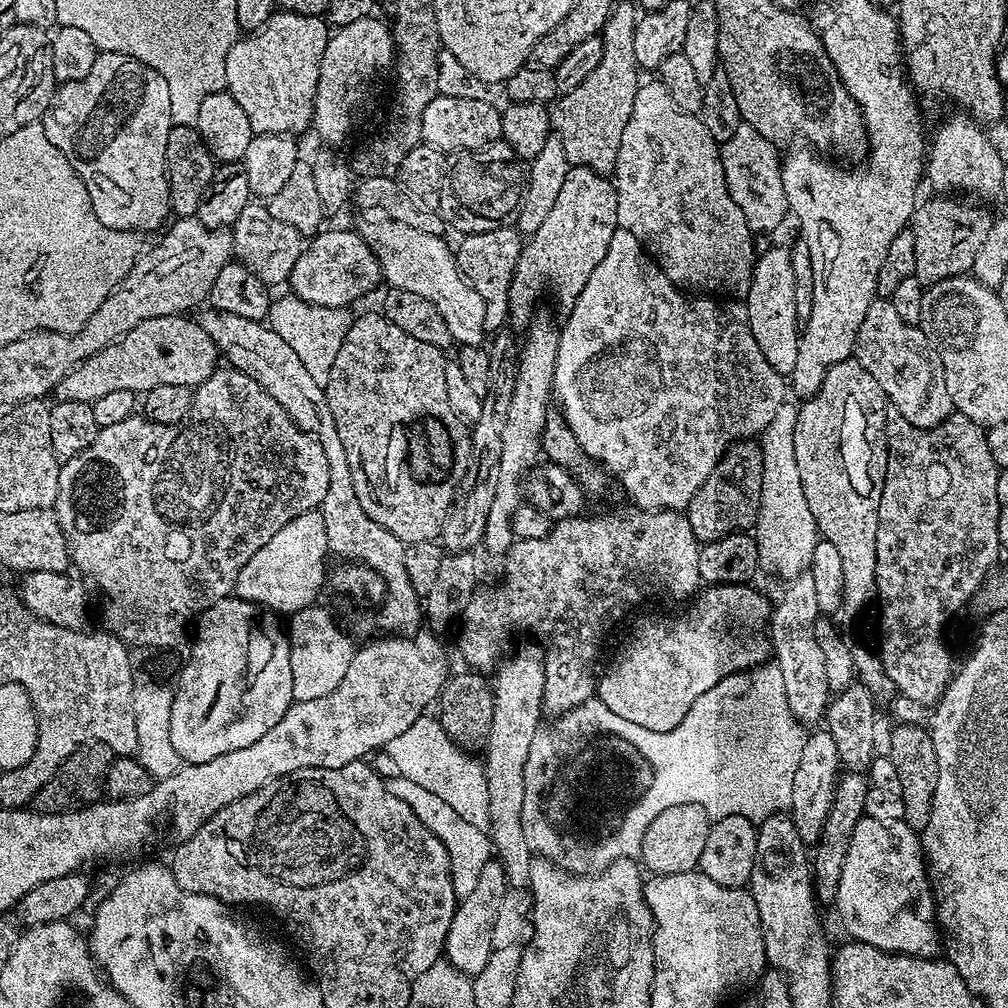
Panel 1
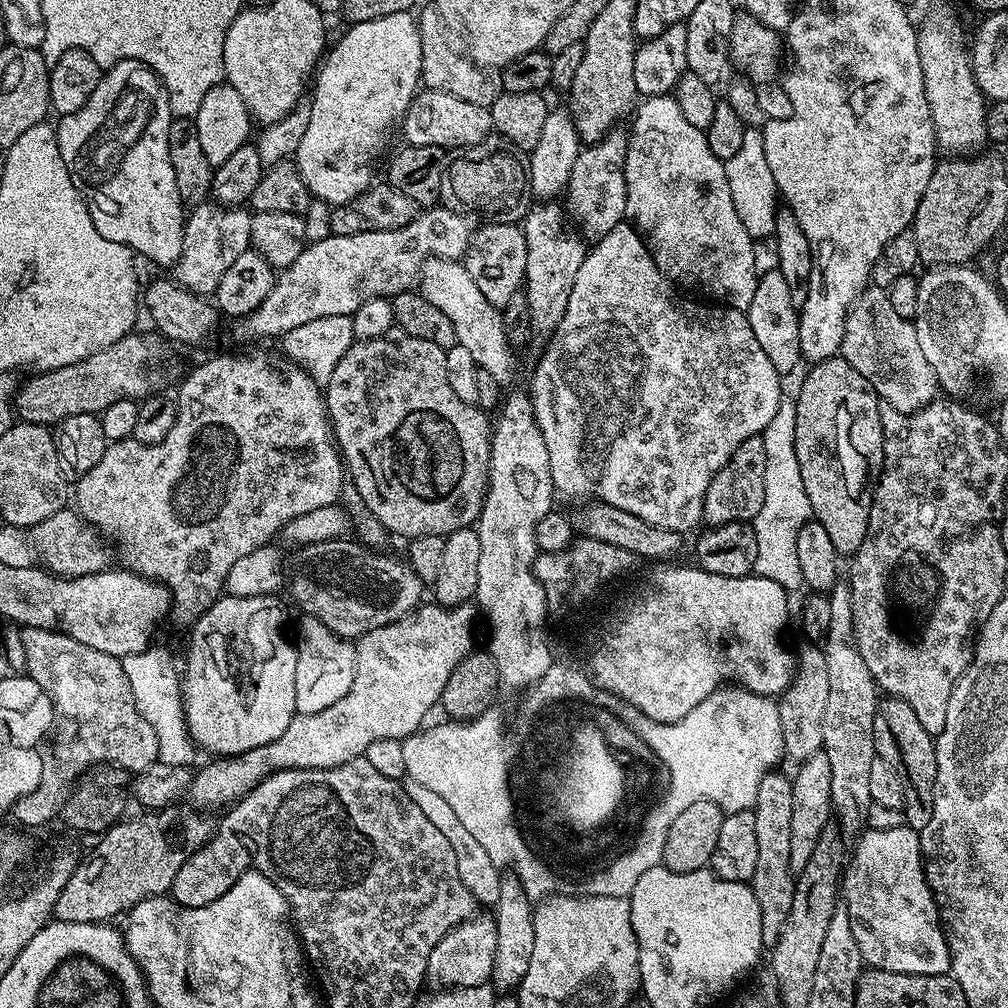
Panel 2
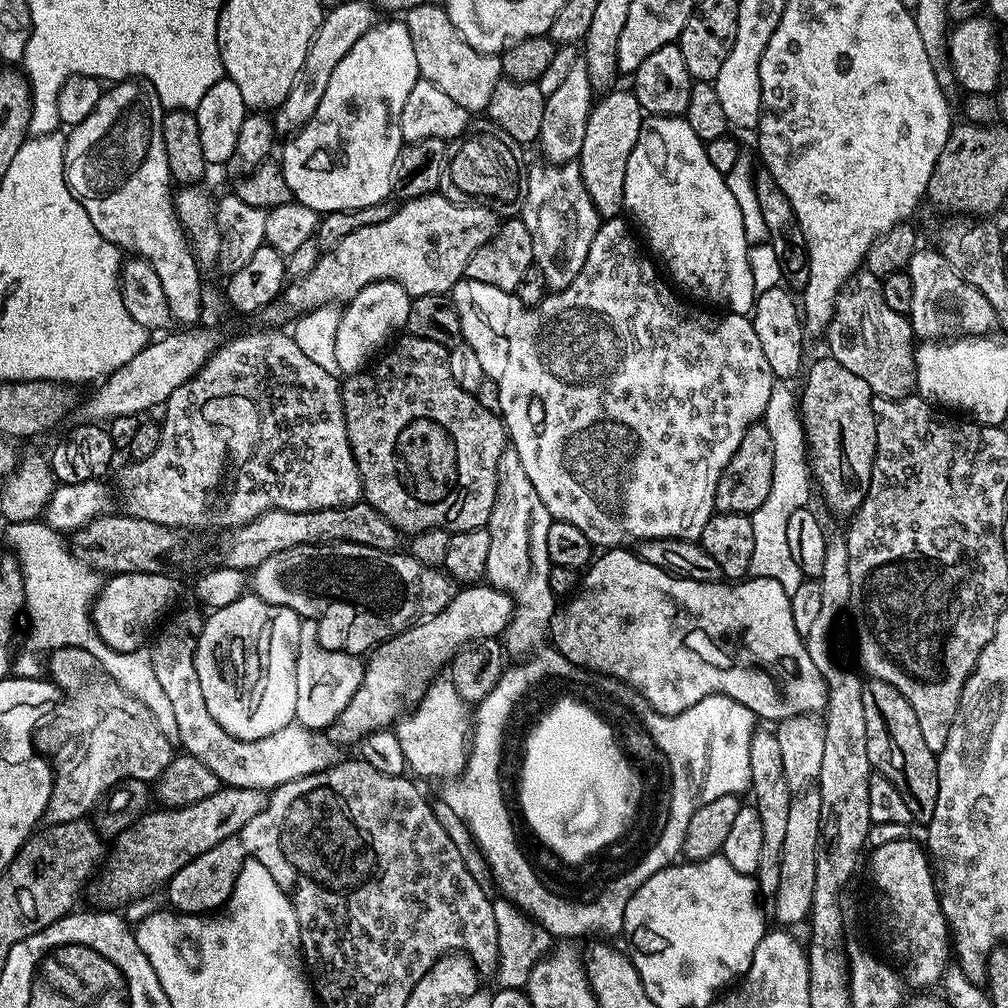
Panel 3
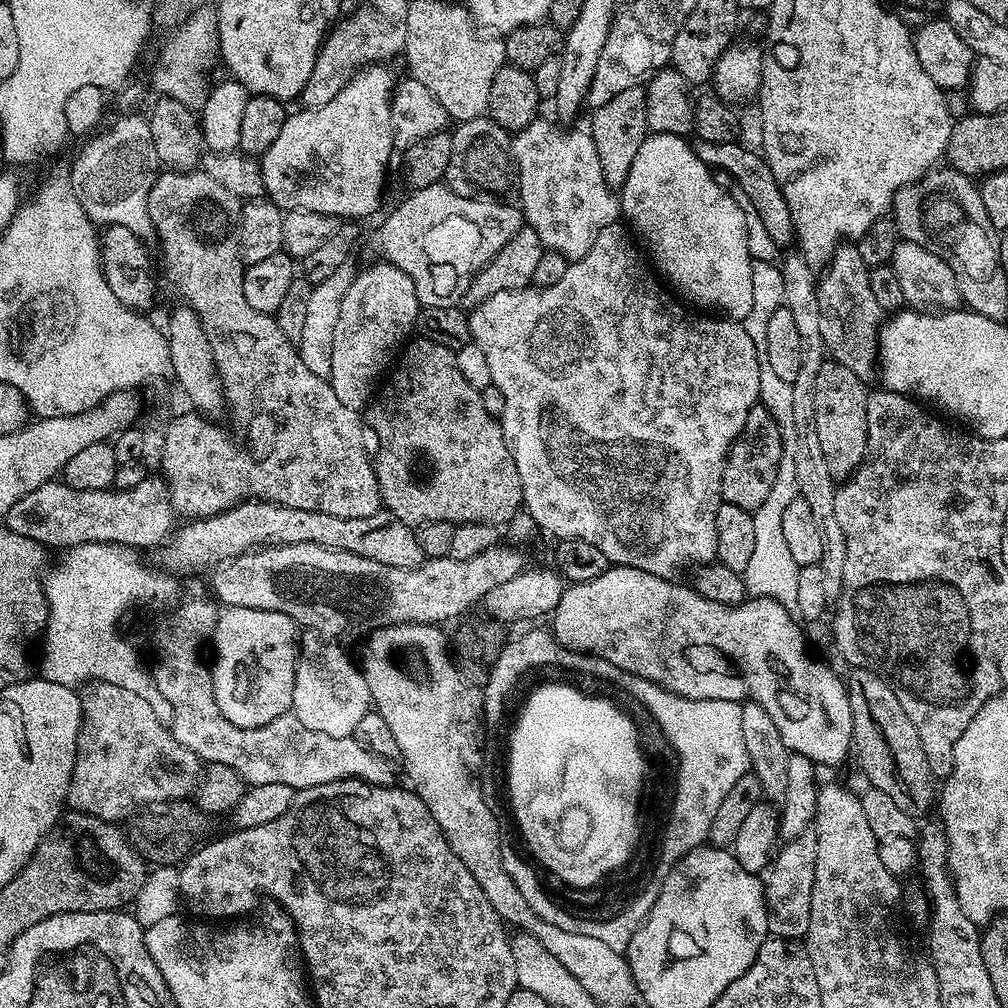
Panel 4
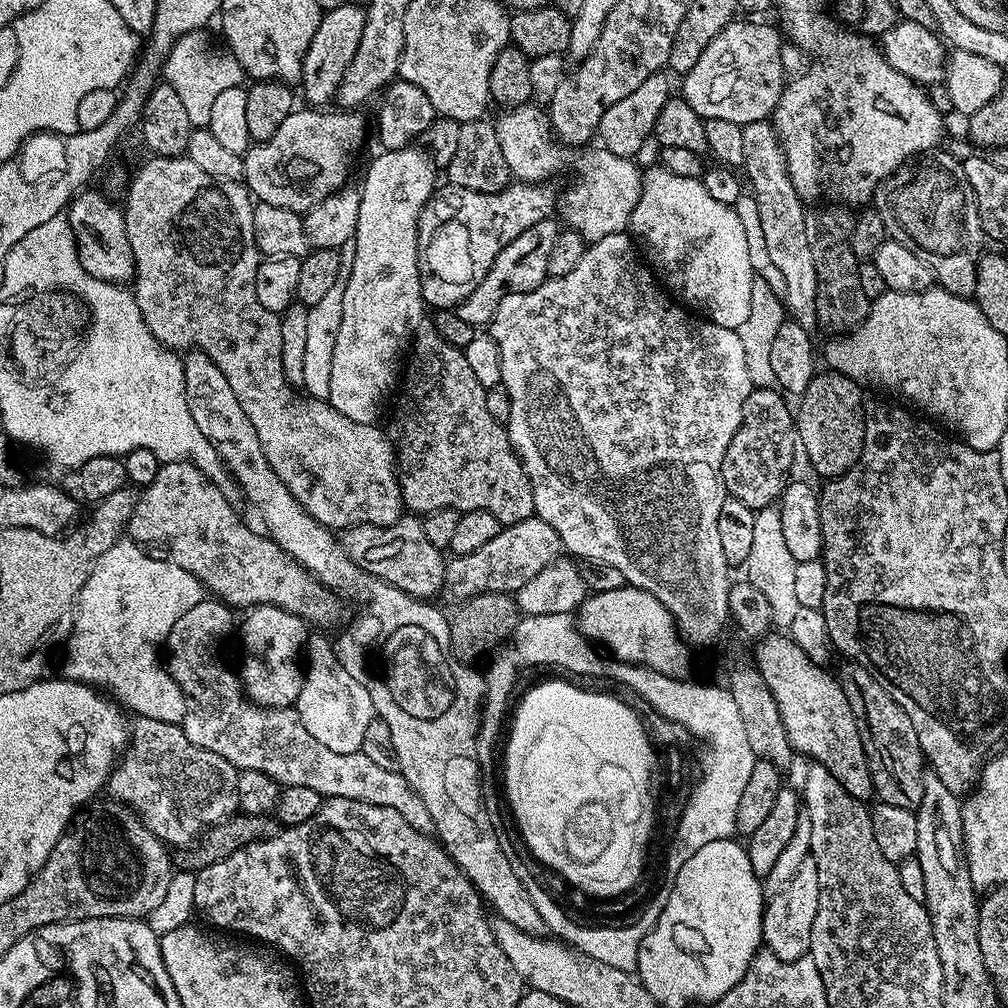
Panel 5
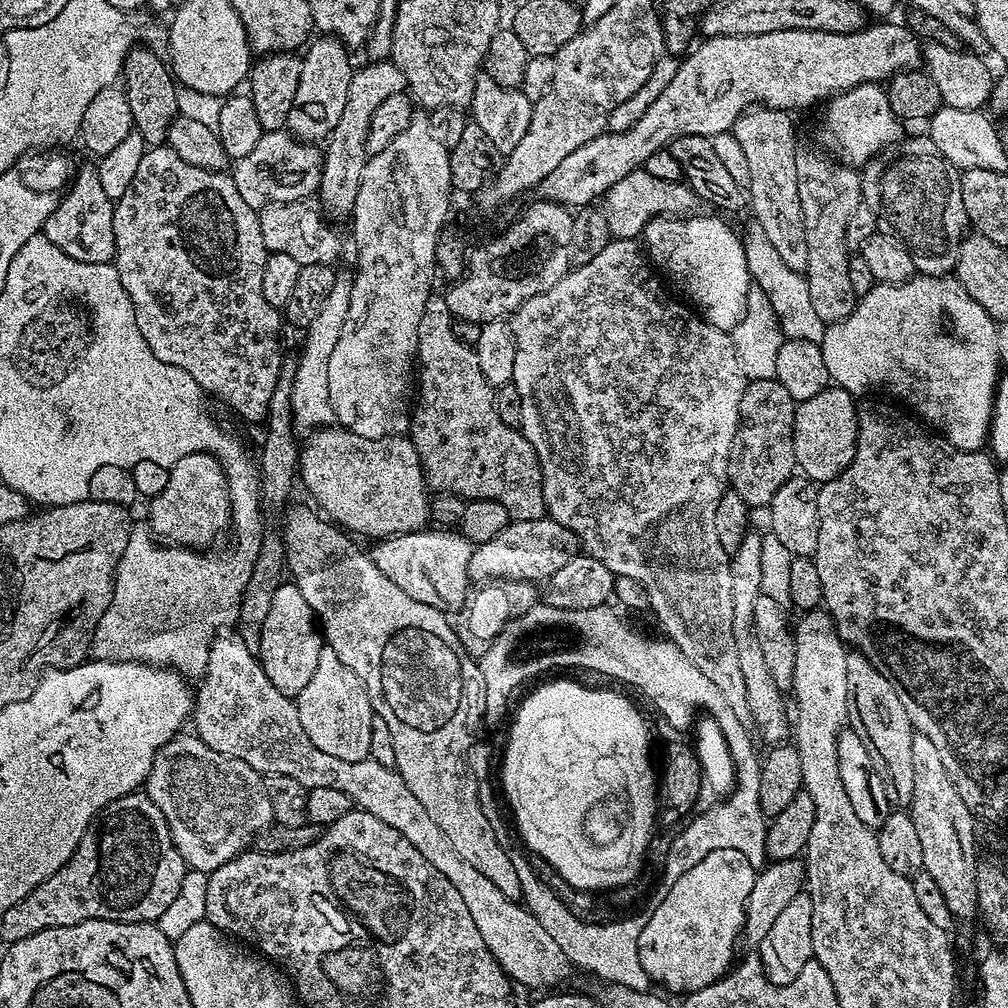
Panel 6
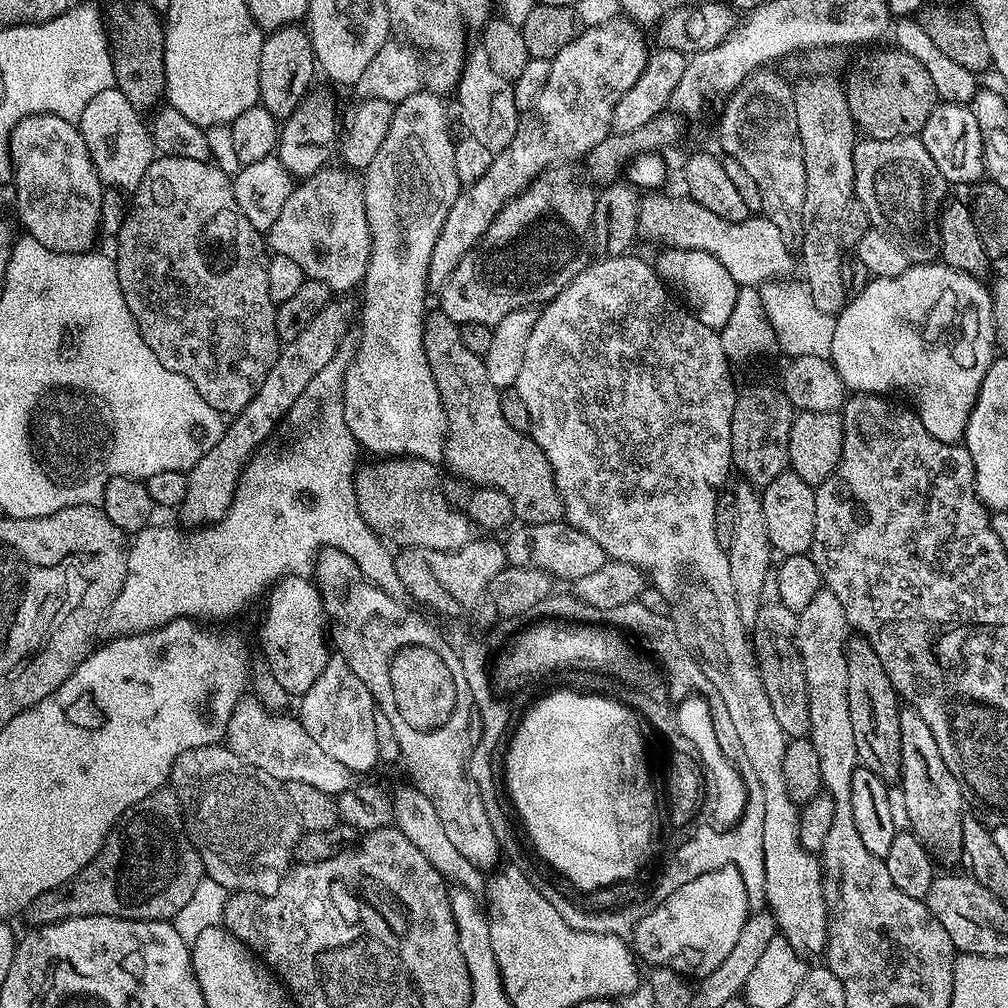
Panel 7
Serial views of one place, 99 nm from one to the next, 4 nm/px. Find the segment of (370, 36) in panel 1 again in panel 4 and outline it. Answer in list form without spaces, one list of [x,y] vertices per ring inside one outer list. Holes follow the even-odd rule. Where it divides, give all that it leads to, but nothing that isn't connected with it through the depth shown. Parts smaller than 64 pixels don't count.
[[[383,63],[367,65],[354,72],[347,84],[321,108],[304,108],[293,111],[282,126],[274,146],[259,157],[260,173],[267,199],[284,212],[321,213],[342,220],[359,220],[372,215],[380,204],[384,192],[384,175],[392,160],[392,123],[390,102],[394,87],[394,75]]]

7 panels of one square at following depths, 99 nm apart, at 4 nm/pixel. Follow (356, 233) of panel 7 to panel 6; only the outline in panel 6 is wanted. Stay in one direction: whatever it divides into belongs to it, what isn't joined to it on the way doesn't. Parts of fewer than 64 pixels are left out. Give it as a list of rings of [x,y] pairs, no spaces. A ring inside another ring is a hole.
[[[315,199],[295,200],[289,204],[267,204],[259,209],[258,215],[262,226],[262,242],[269,253],[290,254],[290,258],[302,266],[337,263],[340,236],[334,229],[328,228],[326,213]]]

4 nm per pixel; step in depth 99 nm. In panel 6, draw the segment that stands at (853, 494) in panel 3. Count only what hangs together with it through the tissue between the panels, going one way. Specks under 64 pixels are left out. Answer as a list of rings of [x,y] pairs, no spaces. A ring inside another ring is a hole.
[[[829,386],[814,398],[799,401],[794,414],[794,454],[797,469],[817,485],[830,482],[850,466],[858,442],[857,397],[845,388]]]

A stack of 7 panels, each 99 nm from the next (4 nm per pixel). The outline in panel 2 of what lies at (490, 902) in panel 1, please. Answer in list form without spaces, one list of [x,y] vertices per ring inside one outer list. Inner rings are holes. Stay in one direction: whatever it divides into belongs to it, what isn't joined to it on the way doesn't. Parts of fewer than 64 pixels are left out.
[[[477,914],[462,921],[458,927],[444,935],[442,942],[438,942],[438,946],[434,946],[434,950],[430,950],[430,958],[426,962],[426,970],[424,971],[427,987],[432,987],[432,990],[451,990],[454,988],[476,988],[480,984],[488,984],[492,978],[495,949],[495,915],[483,916],[483,914]]]

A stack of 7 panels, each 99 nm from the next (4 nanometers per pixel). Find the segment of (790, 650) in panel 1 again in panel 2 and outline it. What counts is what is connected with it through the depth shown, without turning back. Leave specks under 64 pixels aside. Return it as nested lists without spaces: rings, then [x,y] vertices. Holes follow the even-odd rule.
[[[806,642],[795,653],[796,675],[792,677],[792,685],[779,697],[780,721],[782,722],[782,742],[784,756],[787,759],[803,762],[821,751],[824,746],[822,738],[822,718],[826,718],[826,702],[830,695],[830,681],[826,675],[826,658],[815,643]]]

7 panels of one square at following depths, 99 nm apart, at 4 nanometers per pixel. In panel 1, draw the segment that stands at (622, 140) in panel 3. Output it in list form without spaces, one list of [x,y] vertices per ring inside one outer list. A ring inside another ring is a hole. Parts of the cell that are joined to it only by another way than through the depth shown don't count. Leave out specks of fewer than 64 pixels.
[[[569,167],[566,182],[562,182],[562,190],[558,190],[558,199],[550,214],[542,226],[527,237],[516,259],[508,295],[509,317],[527,325],[537,307],[540,291],[548,287],[556,288],[556,300],[564,310],[575,306],[586,282],[590,282],[590,274],[594,274],[594,266],[606,258],[610,238],[614,238],[619,227],[615,183],[592,168]]]

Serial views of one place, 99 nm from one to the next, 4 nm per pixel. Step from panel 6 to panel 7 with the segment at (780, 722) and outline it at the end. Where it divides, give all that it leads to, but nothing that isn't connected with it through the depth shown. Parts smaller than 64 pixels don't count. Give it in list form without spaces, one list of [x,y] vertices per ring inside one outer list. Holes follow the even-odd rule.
[[[737,479],[736,488],[731,489],[734,498],[734,534],[730,538],[727,548],[728,561],[730,562],[730,582],[734,586],[734,602],[738,602],[738,618],[742,618],[745,626],[751,626],[758,618],[758,610],[764,602],[764,587],[766,578],[774,572],[774,549],[770,542],[770,534],[766,530],[766,514],[762,510],[762,495],[753,484],[747,480]]]

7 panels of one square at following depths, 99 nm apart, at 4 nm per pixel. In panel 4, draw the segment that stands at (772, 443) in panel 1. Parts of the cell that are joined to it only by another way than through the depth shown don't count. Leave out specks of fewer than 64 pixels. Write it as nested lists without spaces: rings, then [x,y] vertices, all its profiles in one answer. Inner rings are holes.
[[[766,362],[760,366],[759,403],[770,410],[770,414],[774,414],[774,422],[778,422],[778,430],[782,434],[784,453],[778,462],[778,478],[774,478],[774,487],[770,489],[766,502],[762,502],[762,506],[758,506],[758,510],[752,513],[754,551],[742,575],[744,587],[752,596],[765,596],[781,604],[783,608],[792,610],[798,602],[798,565],[790,555],[790,549],[786,547],[782,534],[782,513],[800,495],[798,477],[794,470],[794,450],[798,446],[798,434],[794,430],[794,390],[792,384],[778,378],[778,374],[774,374],[774,370],[770,370]]]

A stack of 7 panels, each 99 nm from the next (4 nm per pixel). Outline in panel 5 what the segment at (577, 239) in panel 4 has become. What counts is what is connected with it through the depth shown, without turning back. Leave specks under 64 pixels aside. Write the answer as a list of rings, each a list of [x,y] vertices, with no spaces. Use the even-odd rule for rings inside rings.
[[[529,102],[510,108],[499,113],[501,116],[494,120],[496,133],[498,134],[498,146],[502,146],[502,155],[506,157],[506,166],[509,173],[520,182],[548,182],[555,172],[560,172],[568,164],[569,149],[563,143],[557,141],[552,124],[548,121],[548,113],[541,105]],[[602,146],[595,147],[584,150],[589,152],[577,158],[577,180],[565,190],[564,197],[558,200],[559,219],[564,219],[564,224],[576,231],[585,242],[595,242],[610,234],[618,234],[631,225],[632,211],[634,206],[638,206],[642,183],[642,172],[636,169],[635,159],[610,154],[610,150]]]

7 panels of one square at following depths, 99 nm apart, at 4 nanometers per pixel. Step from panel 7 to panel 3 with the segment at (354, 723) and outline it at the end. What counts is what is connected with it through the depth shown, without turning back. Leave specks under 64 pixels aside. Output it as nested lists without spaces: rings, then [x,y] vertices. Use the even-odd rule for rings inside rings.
[[[305,635],[296,655],[298,666],[298,706],[295,723],[313,730],[327,730],[350,706],[350,700],[364,677],[365,661],[358,656],[336,648],[323,648],[314,637]]]

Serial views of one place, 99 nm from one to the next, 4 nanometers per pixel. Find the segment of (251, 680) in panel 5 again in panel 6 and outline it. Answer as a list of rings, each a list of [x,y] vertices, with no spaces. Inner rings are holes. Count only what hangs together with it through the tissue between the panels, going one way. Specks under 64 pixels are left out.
[[[291,582],[280,584],[271,599],[266,622],[262,623],[261,654],[258,663],[262,666],[266,678],[270,678],[270,682],[278,690],[282,690],[282,694],[295,698],[305,688],[306,682],[310,682],[310,677],[318,666],[321,638],[316,615],[310,610],[310,602],[302,598],[302,590],[298,590]]]

